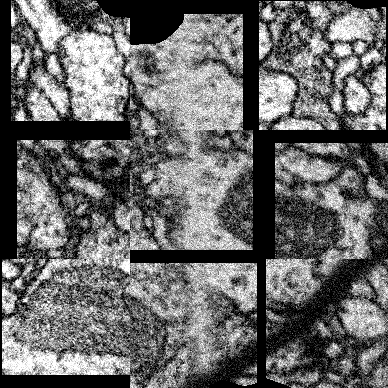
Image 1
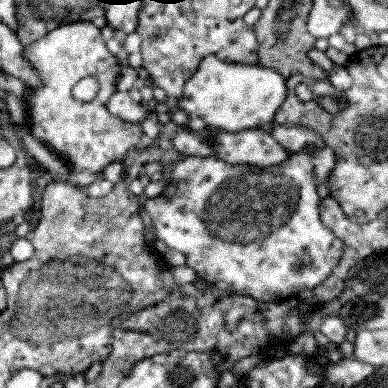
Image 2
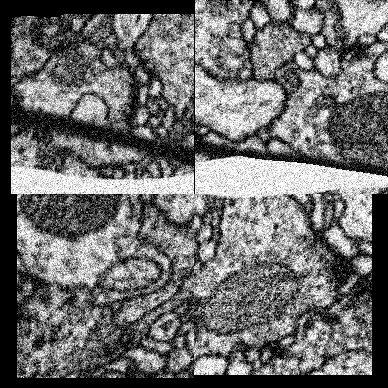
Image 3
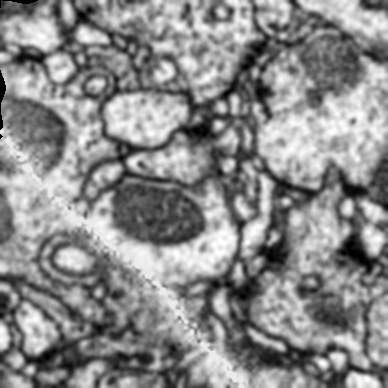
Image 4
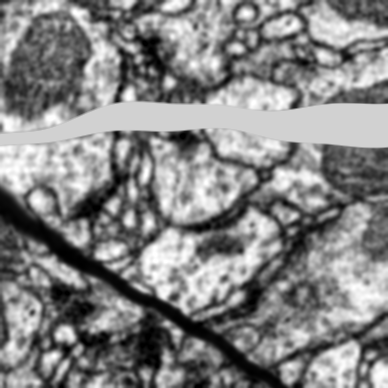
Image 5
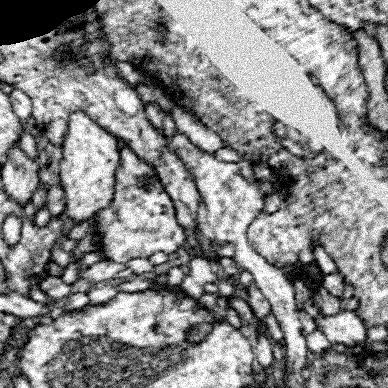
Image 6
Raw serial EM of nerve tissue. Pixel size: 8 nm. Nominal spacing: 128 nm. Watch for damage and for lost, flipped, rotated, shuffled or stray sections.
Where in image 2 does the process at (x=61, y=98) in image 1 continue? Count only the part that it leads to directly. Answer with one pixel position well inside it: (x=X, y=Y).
(x=10, y=51)

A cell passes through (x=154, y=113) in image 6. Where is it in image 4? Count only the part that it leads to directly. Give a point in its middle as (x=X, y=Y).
(x=108, y=175)

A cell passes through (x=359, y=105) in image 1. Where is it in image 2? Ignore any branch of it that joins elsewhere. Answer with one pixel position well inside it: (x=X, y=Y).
(x=342, y=80)

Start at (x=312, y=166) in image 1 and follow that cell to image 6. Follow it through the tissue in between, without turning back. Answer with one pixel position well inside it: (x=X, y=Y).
(x=141, y=223)

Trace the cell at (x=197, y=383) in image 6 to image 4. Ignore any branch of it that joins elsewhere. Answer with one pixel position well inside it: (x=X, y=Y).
(x=350, y=125)

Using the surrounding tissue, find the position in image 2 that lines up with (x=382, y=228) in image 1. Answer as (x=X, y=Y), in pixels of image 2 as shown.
(x=341, y=196)

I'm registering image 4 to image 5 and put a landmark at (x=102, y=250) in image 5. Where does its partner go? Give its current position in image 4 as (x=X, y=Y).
(x=281, y=220)

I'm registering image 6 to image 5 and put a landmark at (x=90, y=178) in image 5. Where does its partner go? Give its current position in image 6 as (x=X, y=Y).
(x=162, y=300)

